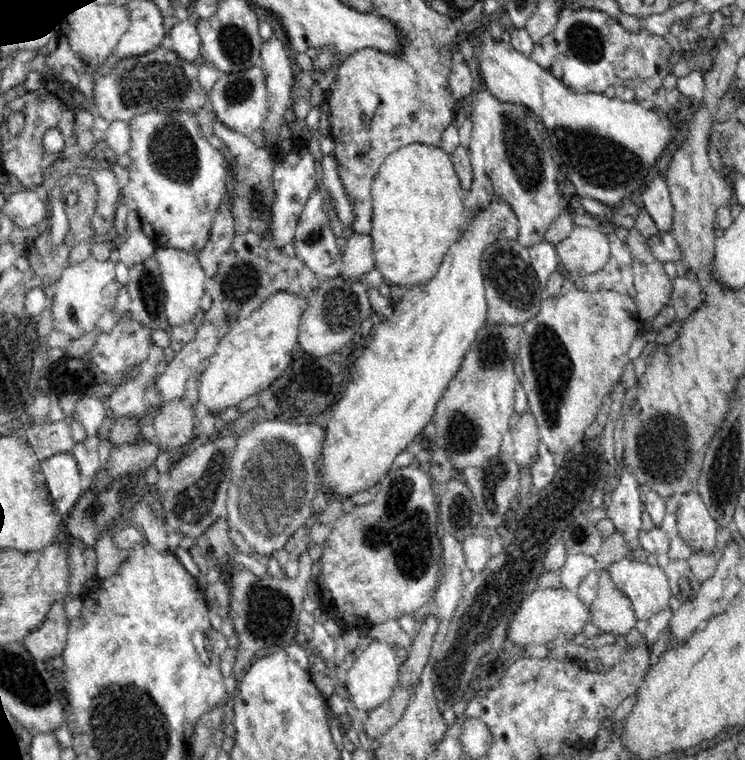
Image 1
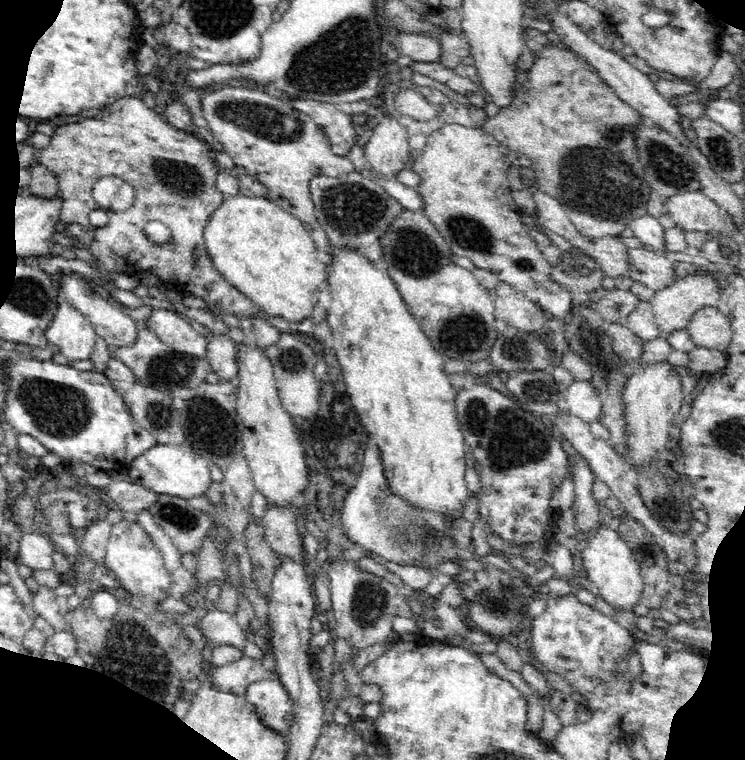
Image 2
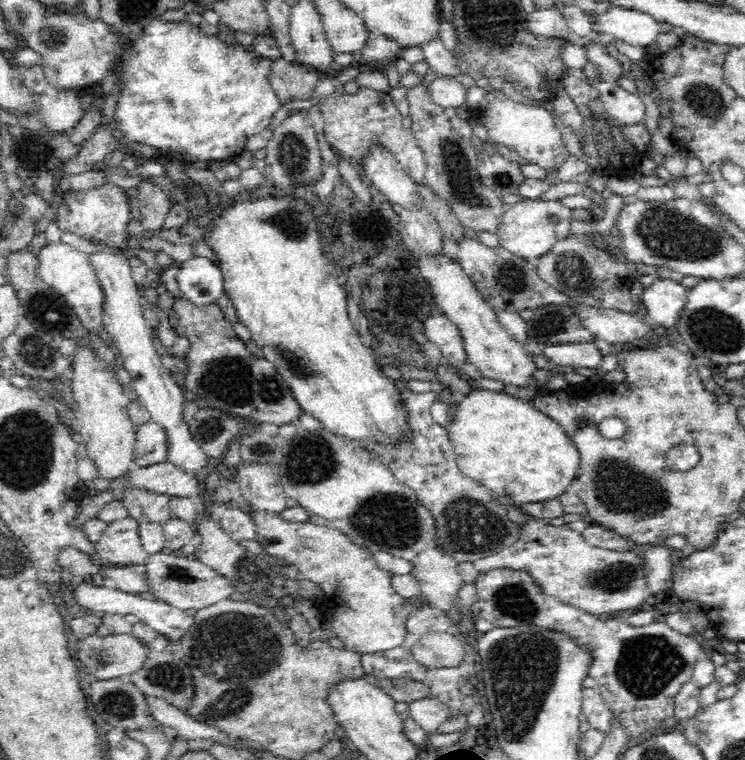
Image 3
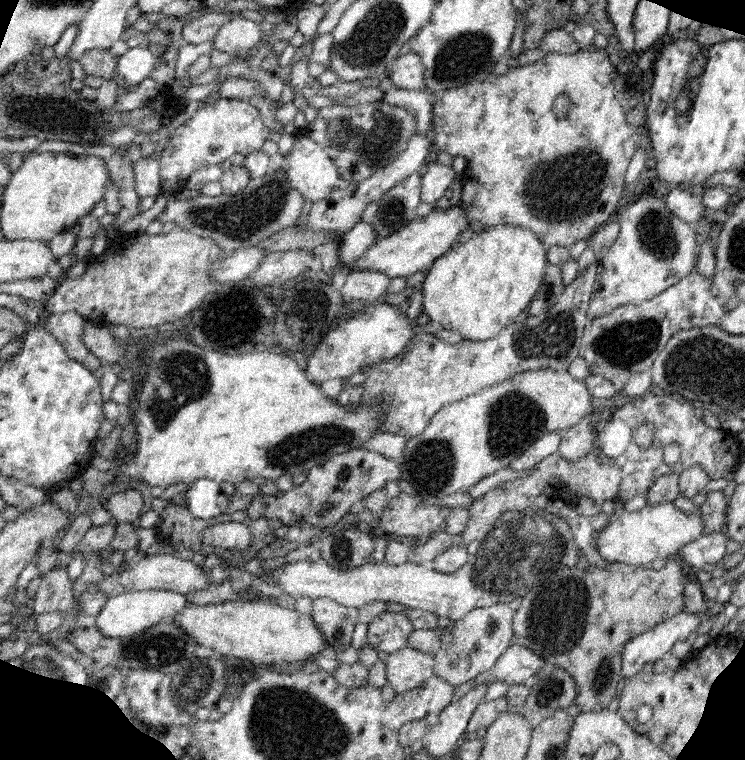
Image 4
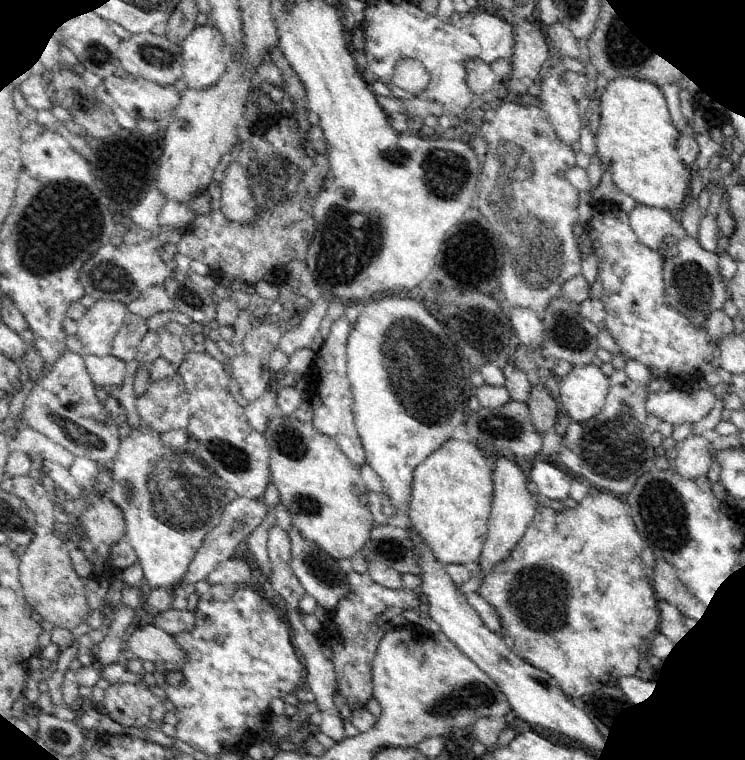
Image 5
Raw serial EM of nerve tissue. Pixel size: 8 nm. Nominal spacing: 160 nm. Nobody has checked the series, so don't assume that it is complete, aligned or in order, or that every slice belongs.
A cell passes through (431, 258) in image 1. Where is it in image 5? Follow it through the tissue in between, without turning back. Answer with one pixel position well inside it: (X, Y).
(448, 507)

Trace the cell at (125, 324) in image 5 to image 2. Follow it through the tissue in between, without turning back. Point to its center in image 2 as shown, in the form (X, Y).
(628, 347)

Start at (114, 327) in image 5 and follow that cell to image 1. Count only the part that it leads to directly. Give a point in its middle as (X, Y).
(647, 585)

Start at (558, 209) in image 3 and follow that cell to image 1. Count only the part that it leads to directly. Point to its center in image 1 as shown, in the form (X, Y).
(184, 279)

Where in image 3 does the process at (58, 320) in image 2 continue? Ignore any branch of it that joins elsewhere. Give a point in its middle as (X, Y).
(665, 299)

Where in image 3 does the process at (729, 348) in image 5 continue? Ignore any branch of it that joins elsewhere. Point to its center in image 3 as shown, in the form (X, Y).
(624, 106)

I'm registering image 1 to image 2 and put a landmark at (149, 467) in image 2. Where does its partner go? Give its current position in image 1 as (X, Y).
(171, 251)

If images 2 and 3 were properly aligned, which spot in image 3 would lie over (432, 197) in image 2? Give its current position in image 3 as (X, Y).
(385, 572)

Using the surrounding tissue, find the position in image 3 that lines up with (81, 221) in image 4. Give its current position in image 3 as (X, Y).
(396, 49)

